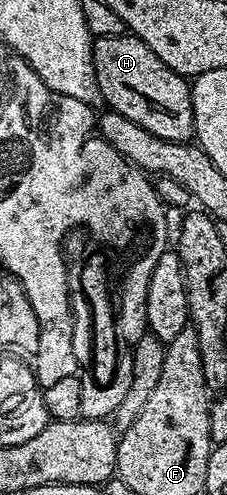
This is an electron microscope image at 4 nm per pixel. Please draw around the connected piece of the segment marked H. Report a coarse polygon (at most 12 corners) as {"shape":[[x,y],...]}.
{"shape":[[94,37],[103,104],[162,140],[194,137],[188,77],[141,38]]}

